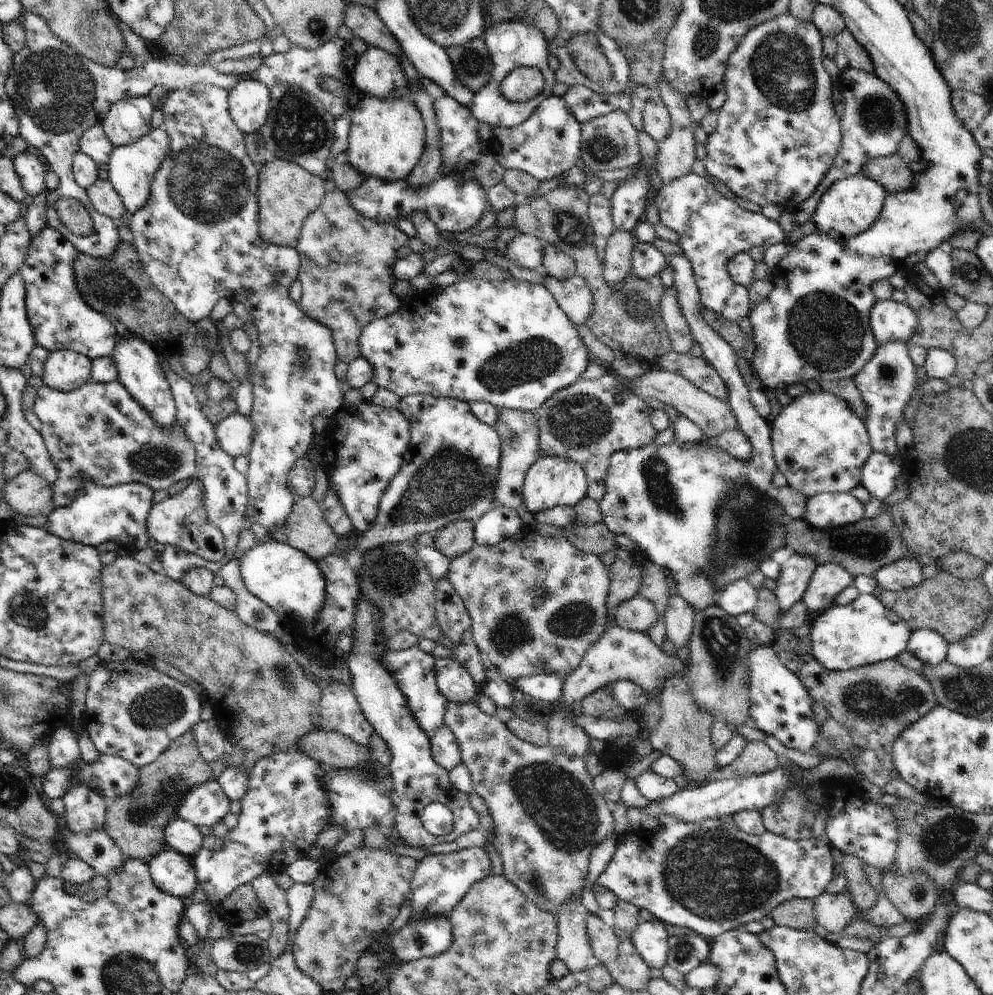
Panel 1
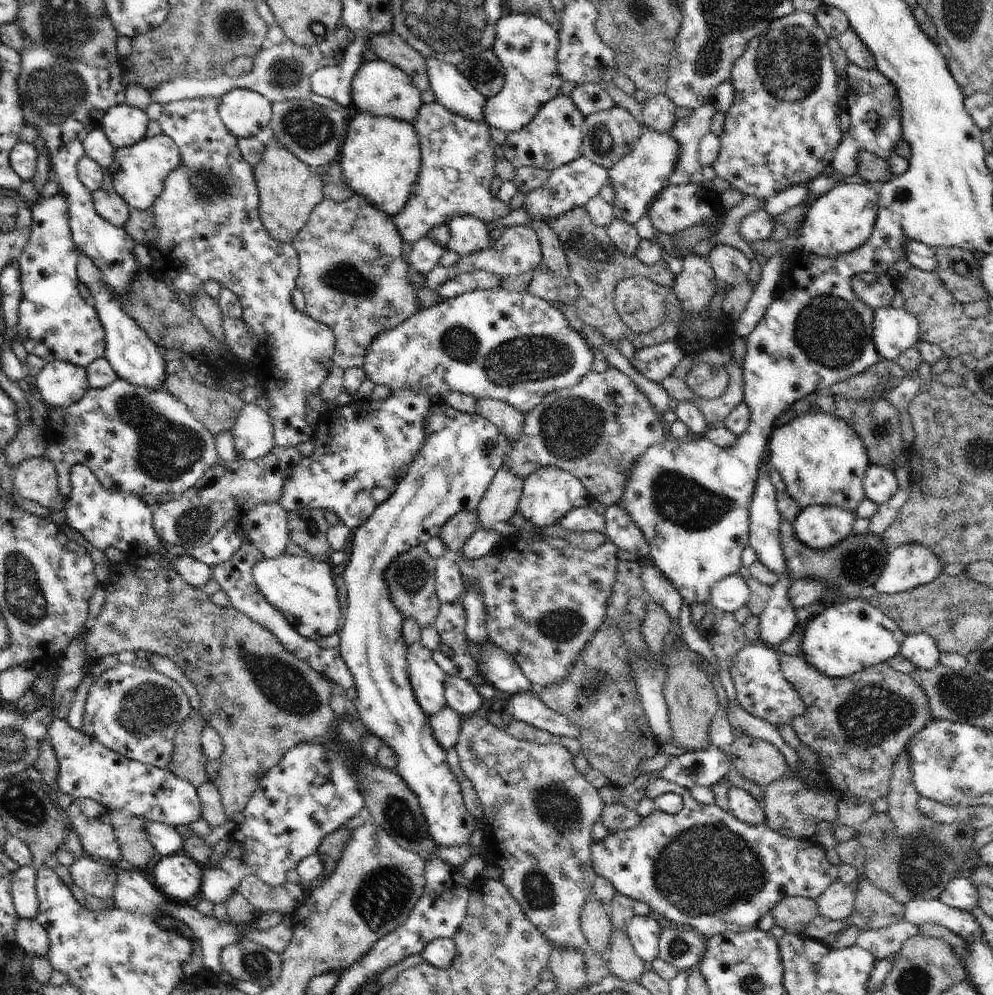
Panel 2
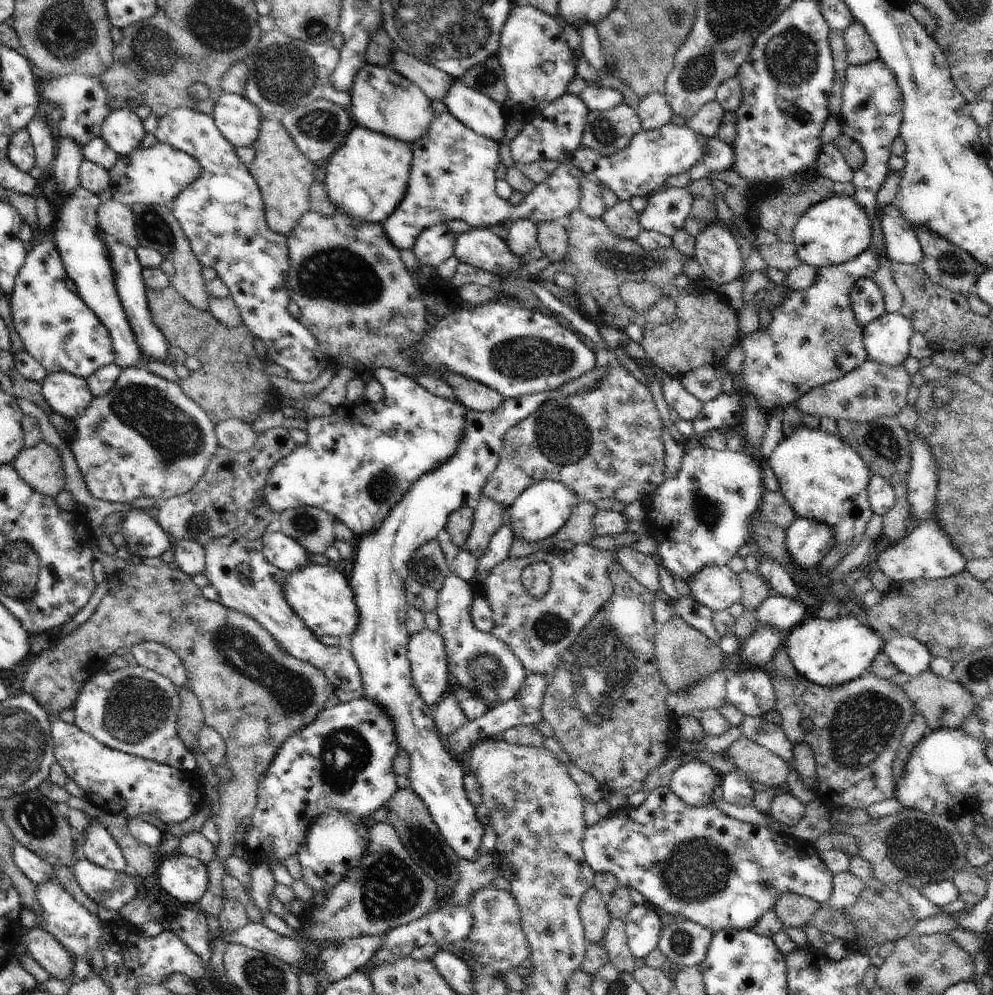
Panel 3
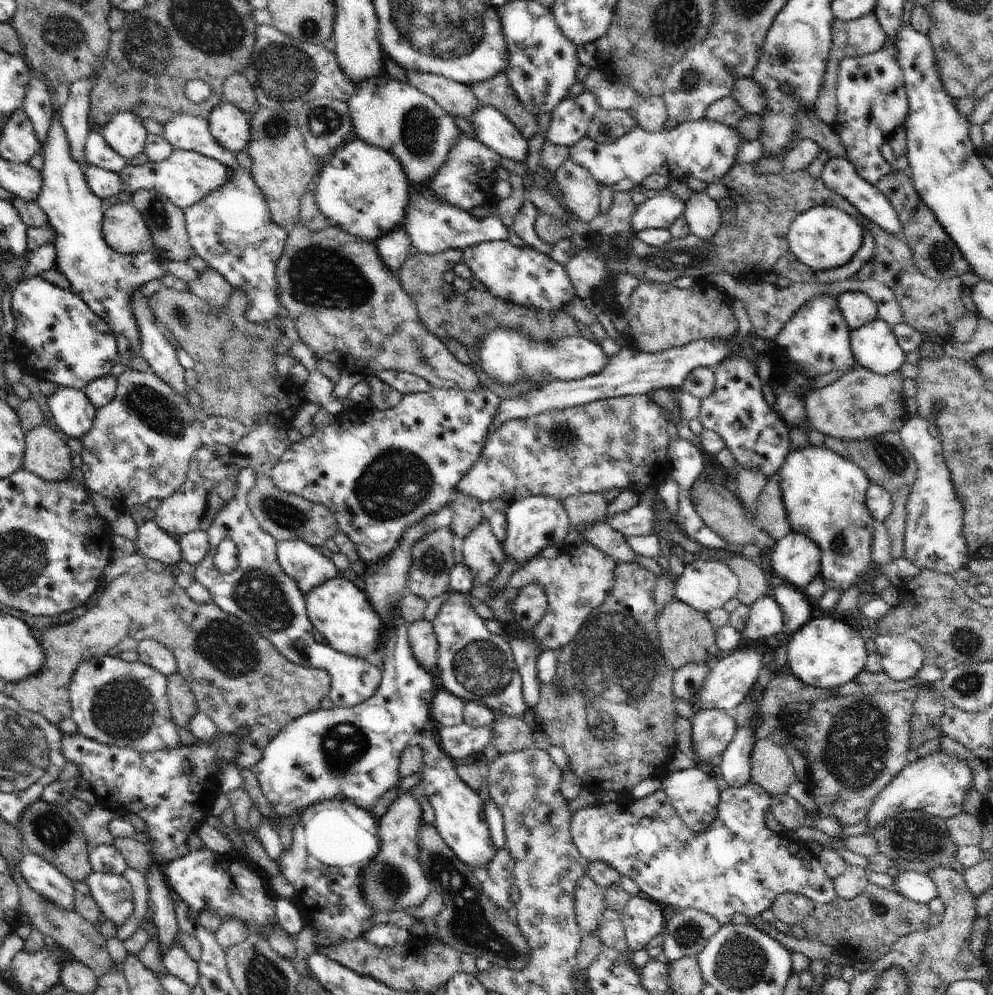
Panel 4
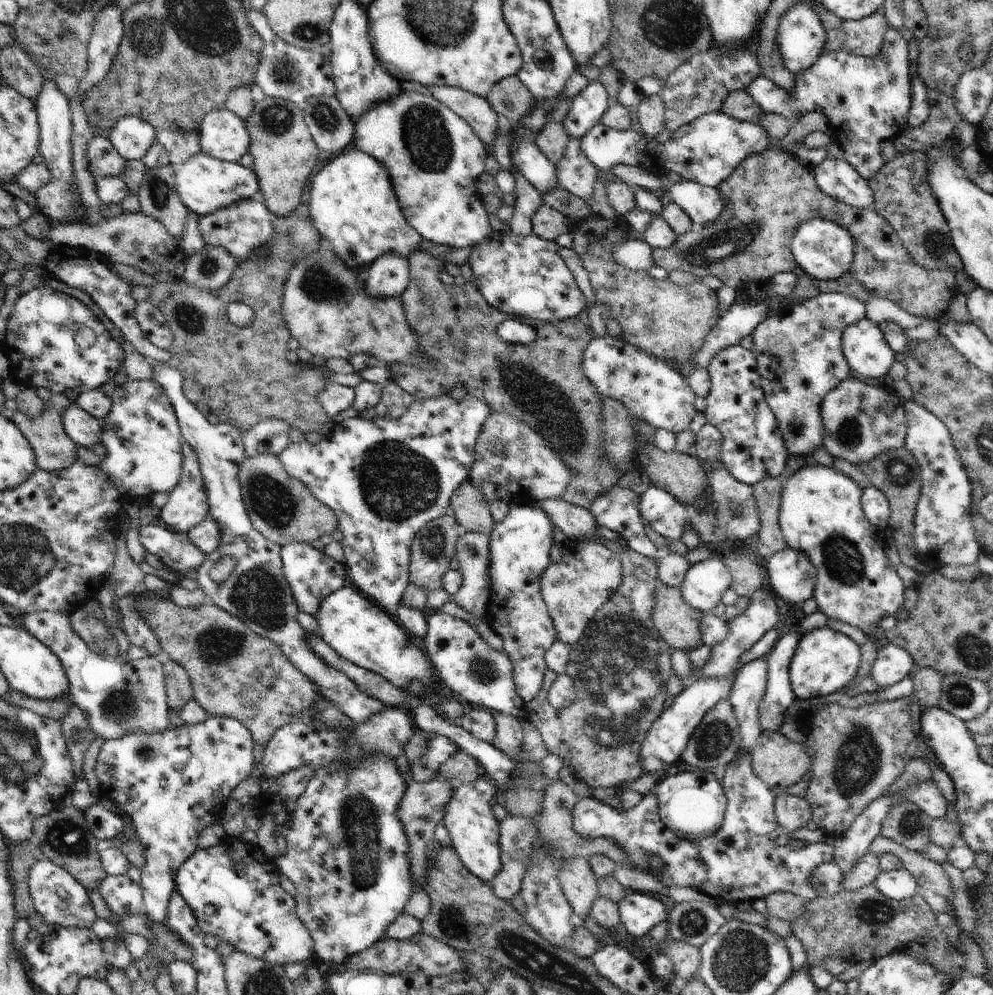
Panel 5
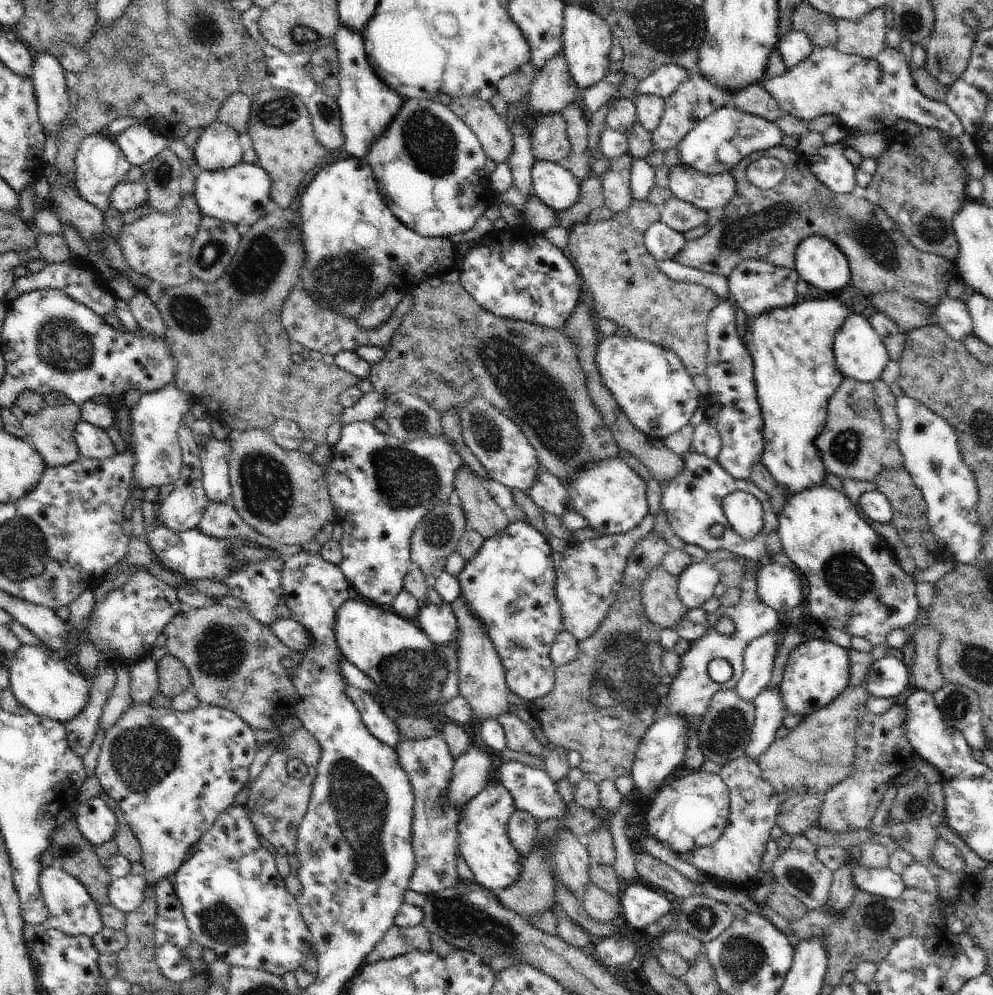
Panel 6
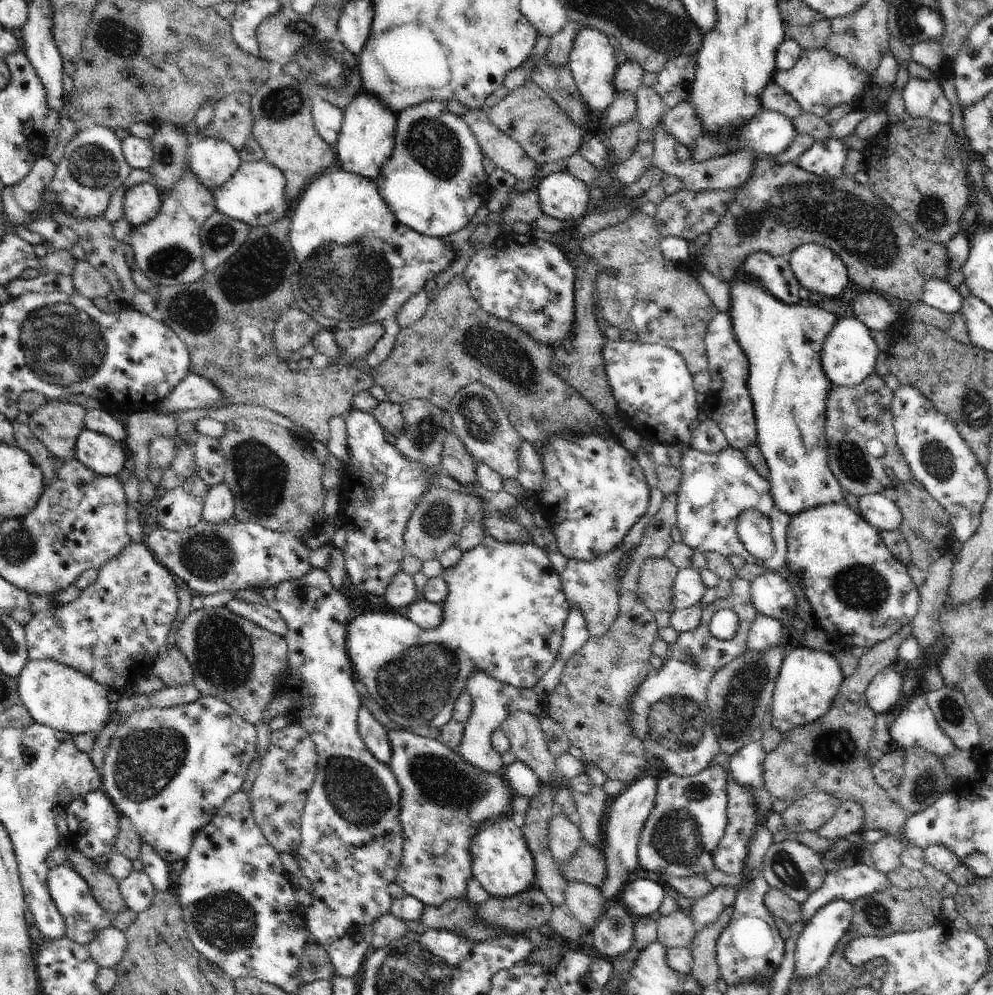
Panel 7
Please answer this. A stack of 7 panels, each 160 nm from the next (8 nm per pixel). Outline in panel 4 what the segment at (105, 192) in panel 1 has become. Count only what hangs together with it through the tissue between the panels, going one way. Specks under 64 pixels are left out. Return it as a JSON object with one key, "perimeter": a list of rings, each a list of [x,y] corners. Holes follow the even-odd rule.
{"perimeter":[[[130,202],[105,208],[102,234],[111,249],[120,254],[157,253],[148,225]]]}

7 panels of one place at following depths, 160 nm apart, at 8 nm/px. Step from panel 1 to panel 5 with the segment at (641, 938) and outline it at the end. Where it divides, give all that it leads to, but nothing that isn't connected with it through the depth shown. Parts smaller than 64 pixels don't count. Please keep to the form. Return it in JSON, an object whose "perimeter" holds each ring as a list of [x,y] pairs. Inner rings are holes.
{"perimeter":[[[628,891],[619,902],[619,917],[623,930],[639,941],[657,924],[669,917],[669,911],[661,899],[653,898],[644,892]]]}

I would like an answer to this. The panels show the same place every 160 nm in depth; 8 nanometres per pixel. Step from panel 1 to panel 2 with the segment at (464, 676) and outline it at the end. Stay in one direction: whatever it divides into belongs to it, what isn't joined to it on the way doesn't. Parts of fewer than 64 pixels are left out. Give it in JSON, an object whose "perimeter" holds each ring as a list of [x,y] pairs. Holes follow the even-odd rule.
{"perimeter":[[[447,675],[445,682],[445,699],[447,705],[461,715],[483,713],[488,706],[470,681],[450,675]]]}

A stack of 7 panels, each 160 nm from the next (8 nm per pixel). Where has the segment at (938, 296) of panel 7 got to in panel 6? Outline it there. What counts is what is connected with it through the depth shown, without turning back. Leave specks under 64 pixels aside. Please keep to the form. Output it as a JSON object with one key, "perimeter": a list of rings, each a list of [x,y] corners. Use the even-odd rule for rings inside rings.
{"perimeter":[[[947,293],[941,294],[935,311],[938,325],[955,341],[963,342],[963,338],[973,332],[973,320],[966,302],[962,299],[952,298]]]}

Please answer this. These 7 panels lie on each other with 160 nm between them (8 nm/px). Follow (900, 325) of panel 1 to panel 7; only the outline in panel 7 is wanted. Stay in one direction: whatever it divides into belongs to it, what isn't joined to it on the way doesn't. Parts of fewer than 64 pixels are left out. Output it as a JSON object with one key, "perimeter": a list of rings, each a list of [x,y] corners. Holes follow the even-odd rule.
{"perimeter":[[[843,318],[830,330],[821,350],[821,365],[832,386],[853,387],[874,373],[880,347],[872,338],[869,328],[857,318]]]}

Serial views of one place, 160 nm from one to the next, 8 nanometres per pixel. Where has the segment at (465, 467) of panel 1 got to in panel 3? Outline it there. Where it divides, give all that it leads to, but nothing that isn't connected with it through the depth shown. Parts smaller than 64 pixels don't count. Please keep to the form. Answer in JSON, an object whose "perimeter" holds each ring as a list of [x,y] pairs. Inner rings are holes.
{"perimeter":[[[611,362],[608,366],[599,366],[594,367],[592,370],[588,371],[586,374],[583,374],[582,376],[579,376],[577,379],[574,379],[573,381],[570,381],[569,383],[566,383],[565,385],[559,386],[558,388],[555,388],[551,391],[546,391],[543,393],[532,393],[527,394],[521,397],[518,397],[516,399],[504,399],[503,405],[500,405],[498,408],[495,408],[493,411],[486,411],[481,413],[480,411],[470,411],[467,414],[466,419],[466,432],[465,437],[463,438],[463,441],[461,442],[461,446],[458,449],[458,452],[448,461],[445,462],[443,465],[440,465],[435,471],[431,471],[428,474],[425,474],[424,476],[421,476],[411,487],[410,490],[403,494],[402,500],[399,501],[399,503],[389,512],[387,517],[383,520],[382,526],[379,529],[376,529],[369,535],[364,535],[362,538],[356,539],[355,544],[355,554],[353,559],[350,562],[350,565],[348,566],[348,571],[350,573],[350,586],[353,590],[353,595],[355,596],[355,603],[358,607],[359,612],[359,623],[357,626],[357,629],[353,632],[353,635],[351,636],[351,651],[354,657],[354,660],[358,663],[361,677],[363,680],[363,689],[365,690],[364,697],[367,699],[376,701],[377,703],[380,703],[388,712],[389,715],[393,718],[393,723],[395,724],[395,731],[397,734],[398,744],[400,748],[406,749],[410,753],[410,760],[411,760],[411,769],[410,772],[407,774],[407,777],[410,781],[410,788],[422,799],[422,802],[426,805],[426,808],[428,809],[428,812],[431,814],[431,817],[434,819],[434,822],[437,824],[437,827],[439,828],[439,831],[442,833],[442,836],[445,838],[445,841],[447,842],[448,846],[459,856],[460,859],[466,859],[466,860],[477,860],[479,858],[479,851],[481,850],[481,838],[484,836],[485,828],[483,825],[478,821],[478,818],[476,817],[476,810],[474,809],[474,805],[472,802],[470,802],[470,799],[468,798],[468,795],[466,794],[464,785],[463,785],[463,776],[464,770],[462,769],[462,766],[452,758],[452,755],[448,753],[448,747],[445,744],[444,738],[442,738],[439,735],[439,732],[437,731],[437,726],[435,723],[435,707],[434,706],[428,706],[426,702],[421,698],[419,692],[413,687],[413,678],[411,673],[411,664],[407,657],[407,644],[409,641],[409,632],[406,628],[406,619],[407,619],[407,610],[409,609],[409,604],[405,595],[406,592],[406,577],[408,574],[408,563],[410,562],[411,556],[418,550],[419,546],[422,546],[425,542],[428,542],[429,540],[432,540],[433,538],[436,538],[436,535],[442,528],[445,528],[445,524],[447,523],[448,517],[454,510],[458,510],[461,506],[471,505],[475,507],[475,505],[479,502],[481,499],[481,490],[482,487],[485,485],[486,477],[488,474],[490,474],[497,465],[498,462],[498,455],[500,454],[501,448],[502,448],[502,437],[506,434],[507,430],[510,430],[513,426],[516,426],[521,420],[524,420],[525,418],[528,418],[530,414],[532,414],[535,410],[538,410],[540,406],[542,406],[546,401],[552,400],[552,399],[565,399],[566,397],[574,396],[574,395],[581,395],[584,393],[589,393],[590,391],[593,391],[595,387],[608,375],[611,371],[611,368],[614,368],[614,362]]]}

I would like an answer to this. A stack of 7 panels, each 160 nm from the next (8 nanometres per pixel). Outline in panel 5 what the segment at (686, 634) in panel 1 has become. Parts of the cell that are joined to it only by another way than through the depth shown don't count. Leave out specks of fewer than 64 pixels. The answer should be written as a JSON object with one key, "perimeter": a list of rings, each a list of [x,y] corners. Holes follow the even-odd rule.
{"perimeter":[[[563,496],[549,499],[540,499],[534,503],[538,505],[561,531],[570,539],[578,538],[581,541],[598,537],[593,530],[599,526],[592,513],[587,508],[568,502]],[[584,536],[584,537],[580,537]]]}

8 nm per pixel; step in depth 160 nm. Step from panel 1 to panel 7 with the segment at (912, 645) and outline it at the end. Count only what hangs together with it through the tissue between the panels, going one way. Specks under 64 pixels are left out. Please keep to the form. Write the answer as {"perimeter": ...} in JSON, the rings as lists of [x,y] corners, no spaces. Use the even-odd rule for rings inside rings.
{"perimeter":[[[892,667],[879,672],[868,685],[865,697],[875,714],[891,714],[902,690],[903,676]]]}

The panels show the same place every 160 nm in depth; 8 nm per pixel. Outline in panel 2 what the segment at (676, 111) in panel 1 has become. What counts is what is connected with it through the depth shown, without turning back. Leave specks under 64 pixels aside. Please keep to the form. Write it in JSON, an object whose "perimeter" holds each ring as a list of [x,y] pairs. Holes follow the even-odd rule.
{"perimeter":[[[712,102],[693,110],[689,117],[677,119],[670,134],[679,144],[679,161],[670,175],[668,185],[703,182],[698,151],[700,141],[711,132],[711,120],[716,107]]]}

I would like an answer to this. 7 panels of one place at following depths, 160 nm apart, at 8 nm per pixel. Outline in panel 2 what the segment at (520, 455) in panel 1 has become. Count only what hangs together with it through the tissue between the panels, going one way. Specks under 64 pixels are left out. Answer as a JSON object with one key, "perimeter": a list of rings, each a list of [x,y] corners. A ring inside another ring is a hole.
{"perimeter":[[[482,397],[477,400],[477,412],[480,416],[494,423],[502,434],[502,439],[512,444],[523,431],[525,415],[507,402],[490,397]],[[504,462],[477,506],[479,530],[492,530],[517,512],[523,482],[507,469]]]}

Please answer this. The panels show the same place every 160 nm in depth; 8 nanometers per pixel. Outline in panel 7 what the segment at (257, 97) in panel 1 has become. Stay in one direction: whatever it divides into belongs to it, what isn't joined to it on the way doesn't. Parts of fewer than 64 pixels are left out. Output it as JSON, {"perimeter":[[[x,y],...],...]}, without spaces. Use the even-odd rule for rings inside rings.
{"perimeter":[[[208,137],[192,141],[187,164],[202,186],[212,192],[230,180],[242,162],[229,142]]]}

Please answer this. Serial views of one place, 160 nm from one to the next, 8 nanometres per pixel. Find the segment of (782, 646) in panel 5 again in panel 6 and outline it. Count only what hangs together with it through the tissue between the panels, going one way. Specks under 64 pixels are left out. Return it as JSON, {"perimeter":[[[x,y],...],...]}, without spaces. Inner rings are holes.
{"perimeter":[[[779,688],[764,689],[754,700],[755,721],[745,755],[755,763],[775,739],[775,732],[787,716]]]}

